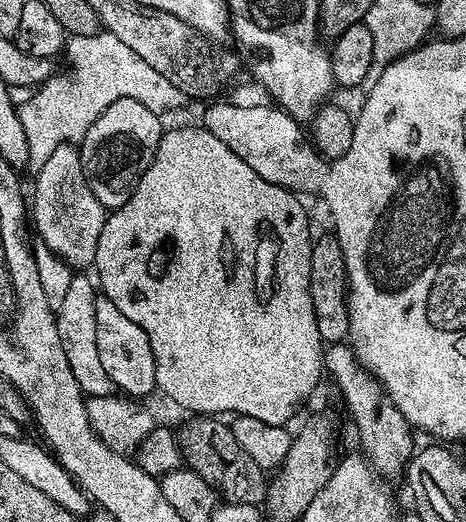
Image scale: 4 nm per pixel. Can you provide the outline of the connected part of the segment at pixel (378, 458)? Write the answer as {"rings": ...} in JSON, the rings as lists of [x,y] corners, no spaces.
{"rings":[[[335,343],[325,347],[324,366],[327,375],[332,375],[340,387],[341,394],[344,395],[344,404],[348,407],[353,422],[356,423],[356,436],[360,439],[361,448],[359,451],[364,459],[385,478],[403,477],[414,455],[414,447],[412,448],[414,429],[402,414],[402,410],[394,406],[394,402],[388,397],[387,390],[376,375],[361,366],[356,351],[347,343]]]}

